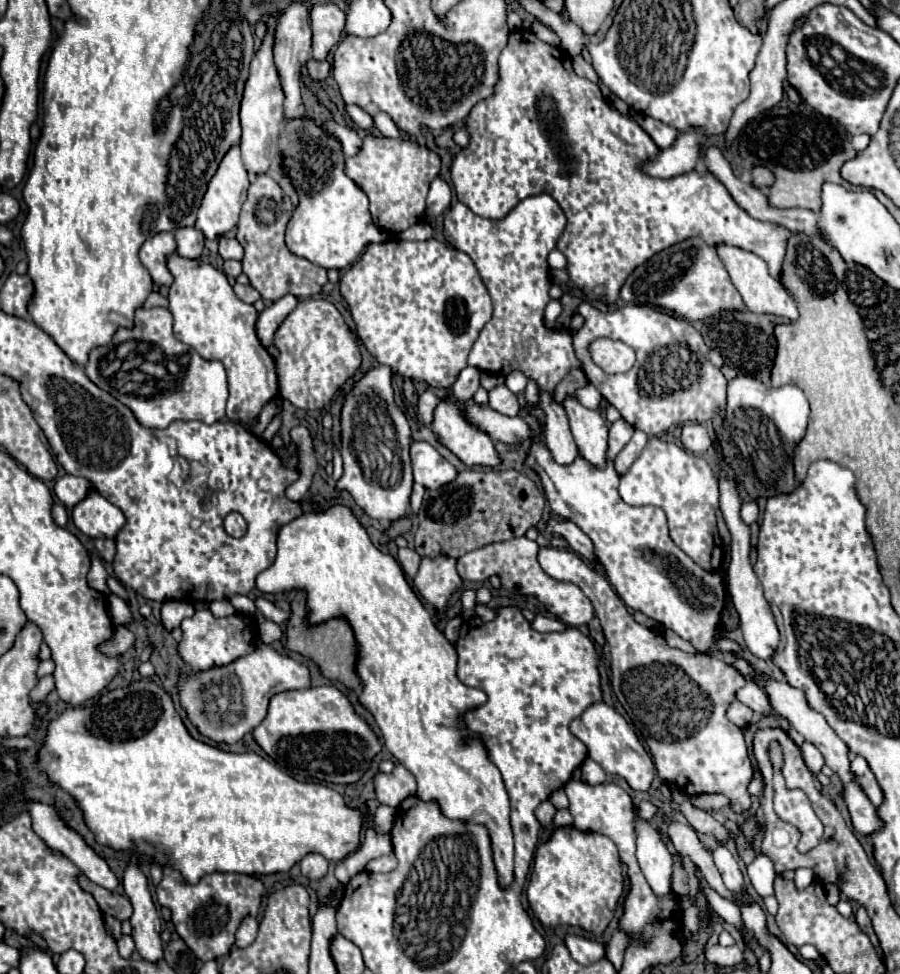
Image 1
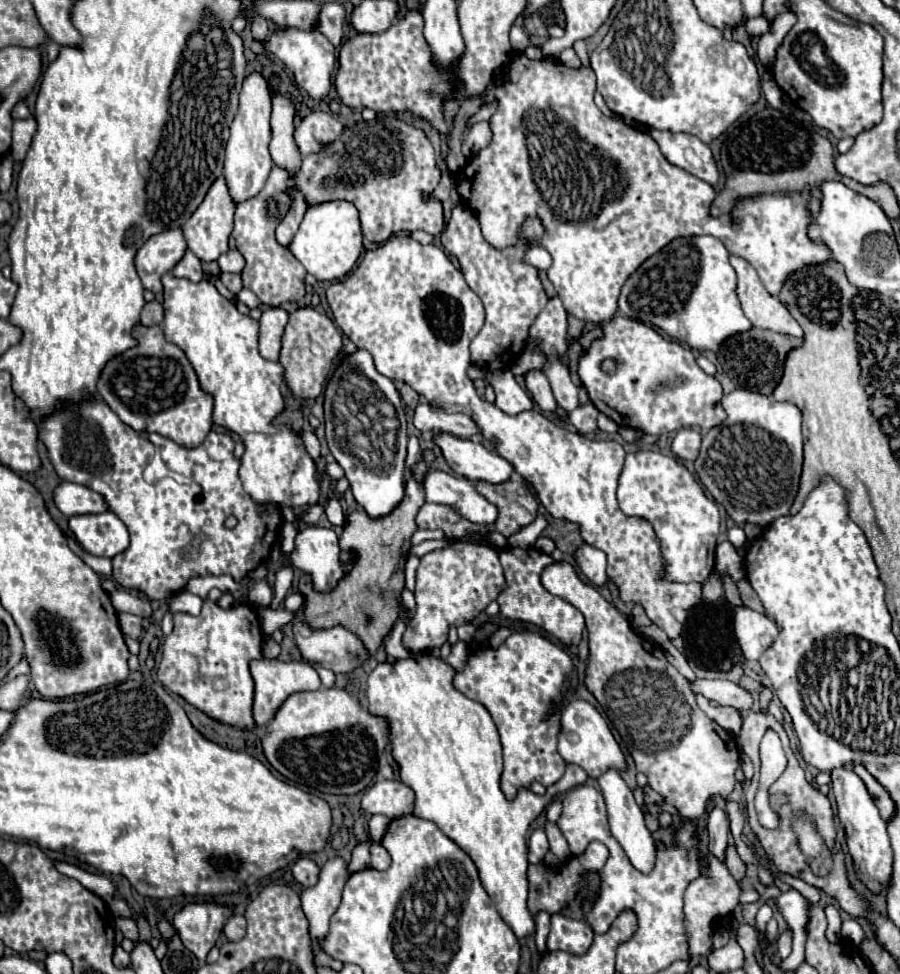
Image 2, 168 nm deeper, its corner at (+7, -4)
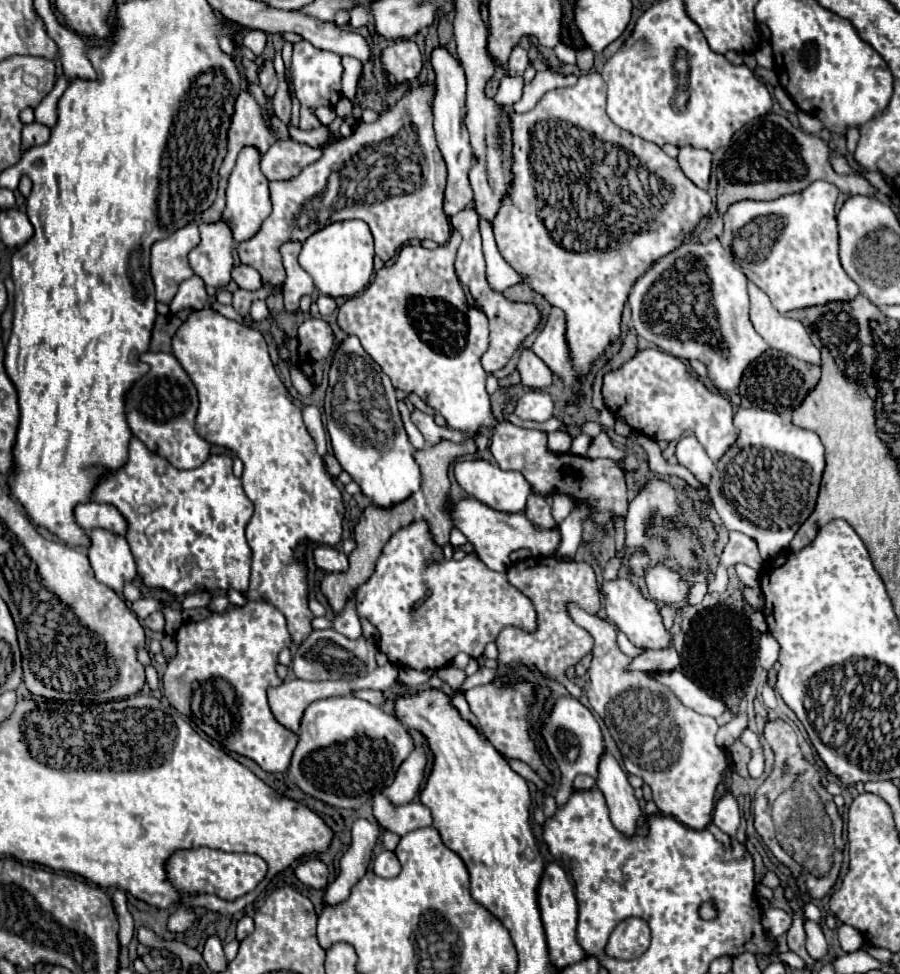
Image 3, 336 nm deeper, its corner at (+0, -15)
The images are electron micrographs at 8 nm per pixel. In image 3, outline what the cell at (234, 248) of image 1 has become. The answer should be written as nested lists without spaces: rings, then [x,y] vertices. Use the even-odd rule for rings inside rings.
[[[239,264],[231,270],[231,278],[237,282],[239,288],[245,288],[245,290],[259,290],[263,284],[261,284],[261,276],[255,268],[247,266],[247,264]]]

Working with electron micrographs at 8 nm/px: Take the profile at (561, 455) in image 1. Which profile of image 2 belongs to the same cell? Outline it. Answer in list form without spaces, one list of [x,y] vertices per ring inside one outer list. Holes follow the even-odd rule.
[[[534,369],[534,371],[528,371],[524,375],[524,379],[526,379],[526,389],[532,393],[532,399],[536,401],[536,405],[542,411],[554,413],[556,411],[556,399],[552,395],[548,377],[540,369]]]

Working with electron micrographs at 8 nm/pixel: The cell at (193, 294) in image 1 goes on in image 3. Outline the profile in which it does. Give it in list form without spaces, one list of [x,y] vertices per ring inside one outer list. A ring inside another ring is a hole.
[[[211,306],[191,310],[187,320],[173,336],[173,356],[191,376],[199,392],[195,430],[211,444],[219,444],[235,452],[245,466],[241,480],[247,498],[255,506],[255,514],[247,524],[247,542],[253,548],[253,574],[247,598],[271,602],[287,618],[291,638],[301,644],[311,634],[313,614],[307,608],[305,568],[303,564],[293,560],[293,550],[303,538],[327,546],[335,546],[341,540],[341,524],[345,512],[341,492],[331,480],[331,476],[325,472],[313,438],[303,424],[301,410],[291,402],[285,384],[275,372],[275,366],[267,352],[267,342],[259,330],[245,328],[243,324],[221,316]]]

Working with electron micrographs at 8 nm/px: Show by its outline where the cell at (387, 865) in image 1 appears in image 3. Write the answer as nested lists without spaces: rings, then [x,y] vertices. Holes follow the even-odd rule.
[[[383,850],[373,862],[373,872],[381,878],[395,878],[401,872],[401,864],[399,864],[395,852]]]

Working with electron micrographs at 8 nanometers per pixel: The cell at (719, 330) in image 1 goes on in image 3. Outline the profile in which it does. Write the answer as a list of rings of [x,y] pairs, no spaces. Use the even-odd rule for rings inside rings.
[[[769,348],[767,352],[763,352],[757,360],[753,360],[741,378],[739,384],[739,394],[743,398],[747,398],[753,406],[771,410],[771,412],[791,412],[793,408],[797,408],[803,402],[803,396],[817,384],[819,380],[819,372],[821,368],[803,360],[797,360],[785,352],[779,352],[775,348]]]

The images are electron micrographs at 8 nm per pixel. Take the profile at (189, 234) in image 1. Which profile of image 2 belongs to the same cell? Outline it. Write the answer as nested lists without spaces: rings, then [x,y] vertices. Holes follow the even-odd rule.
[[[186,251],[182,261],[172,269],[172,275],[188,279],[192,283],[198,283],[198,281],[204,279],[204,273],[202,273],[202,267],[200,267],[200,259],[192,251]]]

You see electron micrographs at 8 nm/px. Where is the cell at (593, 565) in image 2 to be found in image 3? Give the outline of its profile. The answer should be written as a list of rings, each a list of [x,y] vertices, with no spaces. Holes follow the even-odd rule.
[[[627,578],[605,580],[601,584],[601,594],[605,596],[607,618],[621,632],[625,632],[635,646],[643,646],[643,648],[665,648],[665,646],[669,646],[669,632],[663,626],[663,620],[659,616],[657,604],[653,600],[643,598],[639,588],[631,580],[627,580]]]

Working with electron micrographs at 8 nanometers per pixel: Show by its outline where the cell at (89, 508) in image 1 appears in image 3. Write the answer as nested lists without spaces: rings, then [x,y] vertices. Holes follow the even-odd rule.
[[[93,528],[87,536],[91,540],[87,546],[87,556],[97,580],[115,592],[121,592],[123,582],[131,582],[137,576],[137,564],[125,536],[103,528]]]

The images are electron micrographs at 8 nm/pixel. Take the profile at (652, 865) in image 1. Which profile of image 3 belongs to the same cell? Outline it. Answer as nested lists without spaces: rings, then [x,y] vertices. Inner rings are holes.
[[[605,754],[599,764],[597,788],[607,800],[613,826],[623,836],[633,838],[637,834],[637,820],[641,816],[641,808],[637,798],[633,796],[633,788],[627,780],[627,774],[611,754]]]

